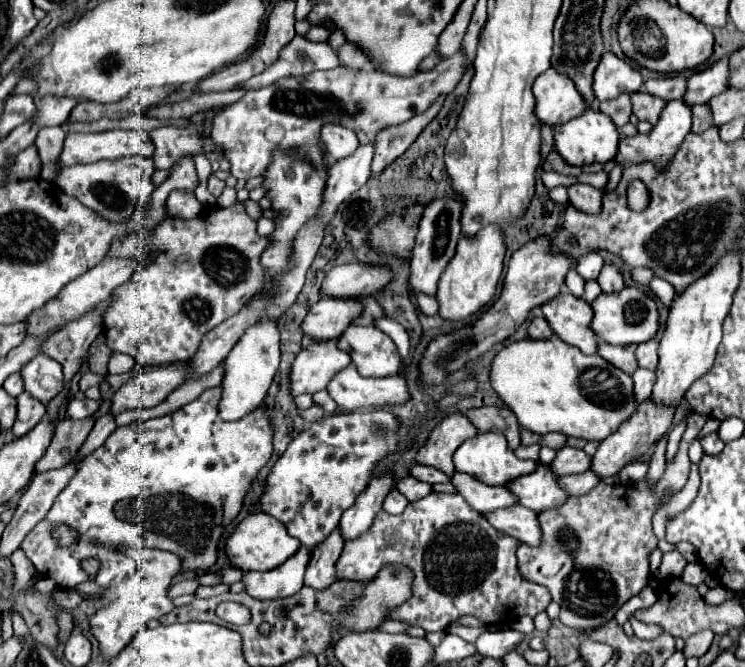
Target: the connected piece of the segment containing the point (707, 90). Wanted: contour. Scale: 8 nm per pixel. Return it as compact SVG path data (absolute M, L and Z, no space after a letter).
M729 56L717 60L713 66L705 68L703 72L693 74L687 80L687 92L683 96L683 102L687 106L705 104L711 96L717 96L727 88L727 64Z

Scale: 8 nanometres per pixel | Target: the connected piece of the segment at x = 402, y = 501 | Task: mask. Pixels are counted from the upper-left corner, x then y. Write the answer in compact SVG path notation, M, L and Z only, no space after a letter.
M393 488L393 490L385 496L385 500L383 500L383 510L389 512L389 514L401 514L407 504L409 504L407 498Z

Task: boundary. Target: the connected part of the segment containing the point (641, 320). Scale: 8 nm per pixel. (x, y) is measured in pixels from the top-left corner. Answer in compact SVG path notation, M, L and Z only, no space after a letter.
M623 288L621 292L615 292L611 296L601 294L591 306L595 312L593 332L597 332L597 336L609 344L641 344L655 338L659 330L657 304L649 294L639 288Z

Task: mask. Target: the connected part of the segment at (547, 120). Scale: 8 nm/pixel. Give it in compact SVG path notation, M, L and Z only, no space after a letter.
M553 68L543 72L533 84L535 116L541 124L557 126L579 116L587 110L585 100L579 96L575 84L567 76L559 76Z

